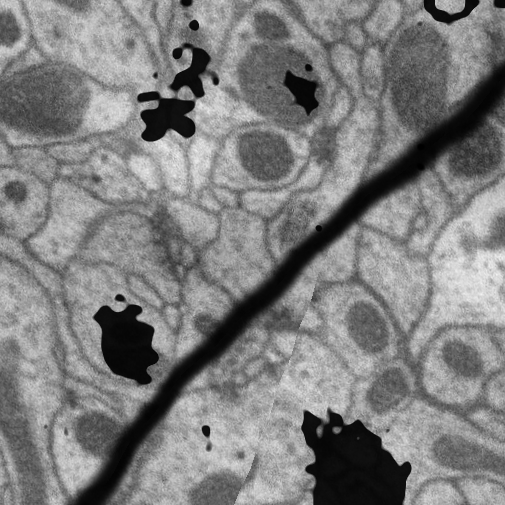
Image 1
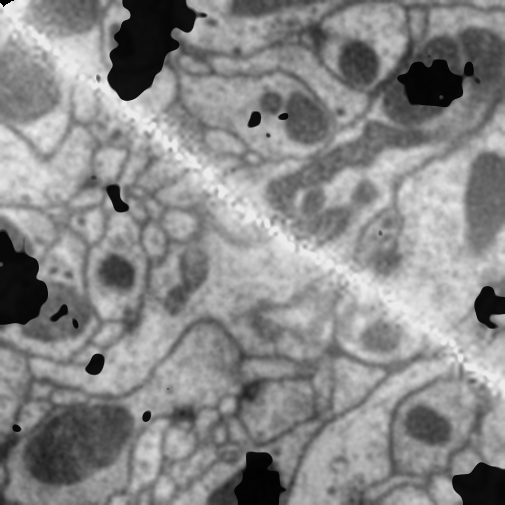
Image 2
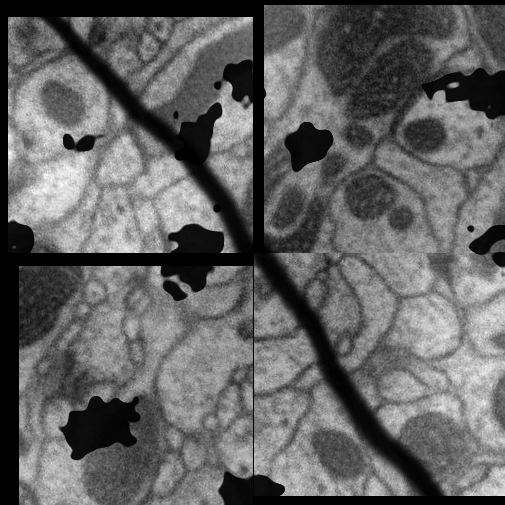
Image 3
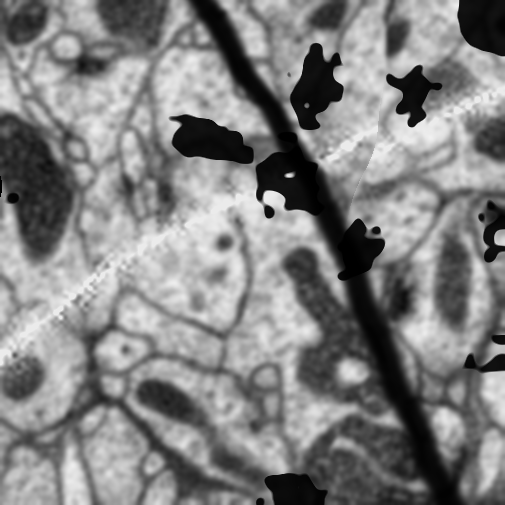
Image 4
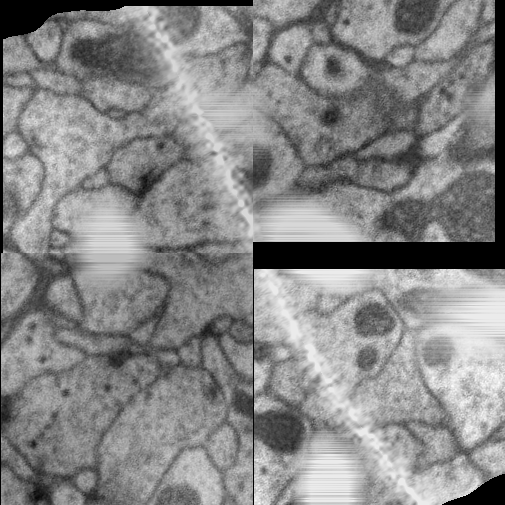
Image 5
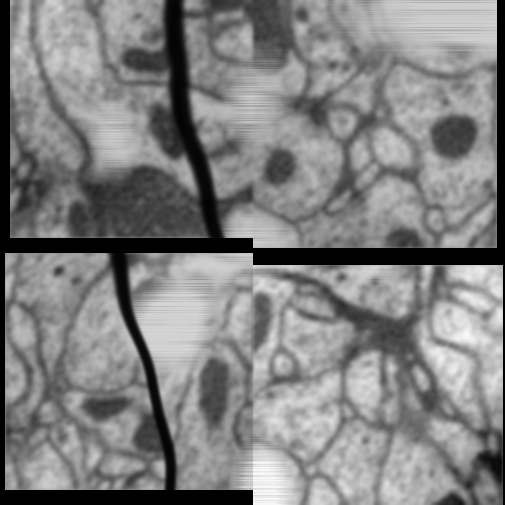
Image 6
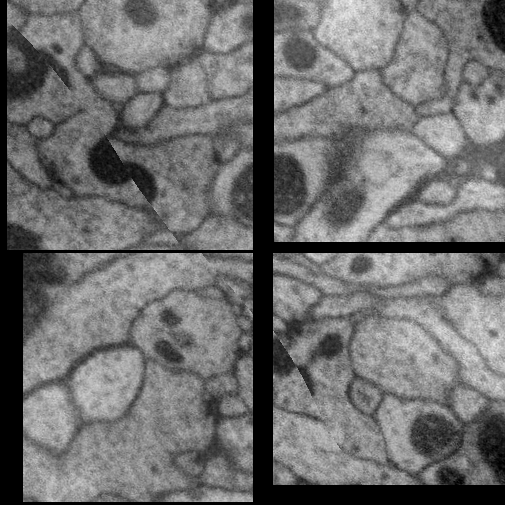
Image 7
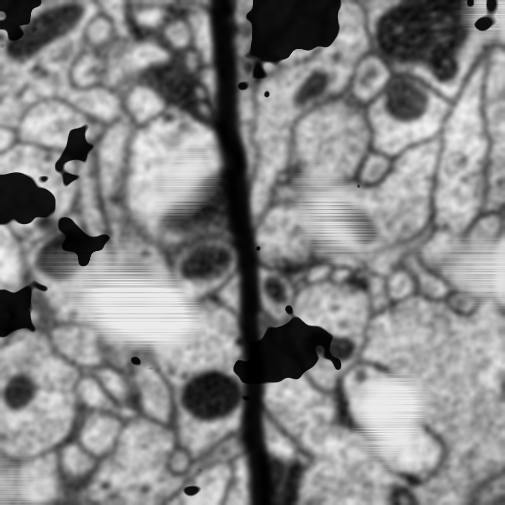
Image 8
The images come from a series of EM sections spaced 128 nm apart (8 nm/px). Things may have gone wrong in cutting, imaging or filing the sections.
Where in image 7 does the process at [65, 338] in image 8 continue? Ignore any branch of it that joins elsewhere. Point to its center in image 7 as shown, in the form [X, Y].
[187, 88]

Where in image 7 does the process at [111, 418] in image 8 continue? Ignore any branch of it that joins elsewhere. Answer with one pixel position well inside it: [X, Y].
[118, 87]

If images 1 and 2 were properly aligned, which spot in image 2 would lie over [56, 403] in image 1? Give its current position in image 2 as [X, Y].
[319, 24]

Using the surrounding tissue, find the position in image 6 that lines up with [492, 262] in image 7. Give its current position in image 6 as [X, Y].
[493, 302]

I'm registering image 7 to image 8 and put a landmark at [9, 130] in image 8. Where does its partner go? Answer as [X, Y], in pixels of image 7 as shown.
[418, 10]

